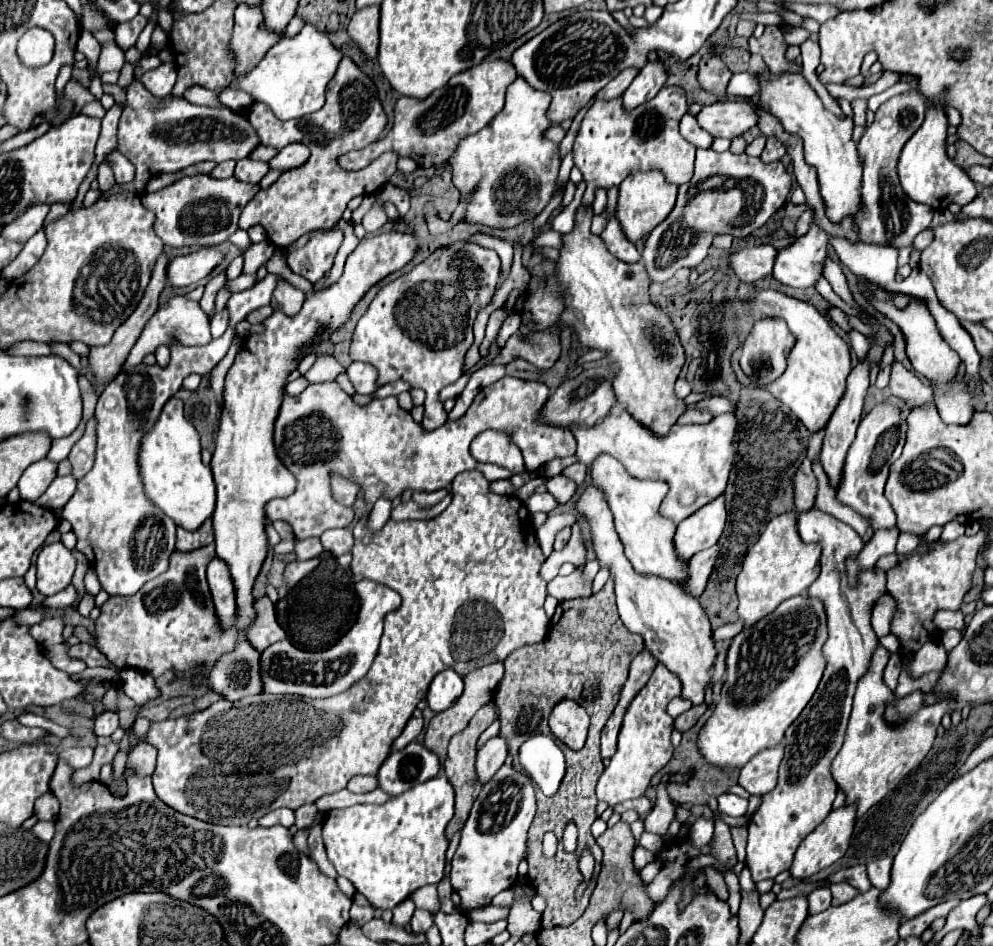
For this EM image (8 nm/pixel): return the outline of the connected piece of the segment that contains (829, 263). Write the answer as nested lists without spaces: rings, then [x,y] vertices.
[[[826,256],[826,264],[824,264],[824,278],[832,284],[832,290],[846,302],[846,304],[850,304],[850,306],[854,306],[856,310],[862,310],[862,308],[858,308],[858,304],[854,302],[854,298],[852,298],[852,294],[848,292],[848,286],[846,286],[846,278],[844,278],[844,274],[842,274],[842,268],[840,268],[840,264],[836,264],[830,256]]]

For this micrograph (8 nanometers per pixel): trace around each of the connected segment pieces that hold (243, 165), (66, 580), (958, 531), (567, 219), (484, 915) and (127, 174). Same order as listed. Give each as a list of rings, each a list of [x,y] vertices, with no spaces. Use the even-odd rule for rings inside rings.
[[[244,158],[236,164],[236,172],[234,178],[242,180],[242,182],[260,182],[266,174],[270,172],[270,164],[268,162],[256,162],[250,158]]]
[[[56,542],[42,548],[36,560],[36,568],[38,568],[38,584],[36,584],[38,592],[42,596],[52,596],[70,586],[76,570],[76,558],[62,542]]]
[[[954,520],[943,526],[940,538],[943,541],[952,541],[965,534],[965,525]]]
[[[582,181],[576,186],[572,202],[562,210],[552,221],[552,229],[561,235],[571,232],[574,228],[574,215],[577,207],[581,205],[586,183]]]
[[[488,906],[482,910],[474,910],[468,914],[468,918],[472,922],[496,922],[500,918],[504,918],[508,914],[508,908],[496,908],[496,906]]]
[[[112,152],[106,162],[114,168],[114,176],[116,176],[116,184],[126,184],[130,180],[134,180],[134,166],[118,152]]]

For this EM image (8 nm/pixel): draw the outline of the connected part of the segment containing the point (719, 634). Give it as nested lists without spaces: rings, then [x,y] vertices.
[[[742,620],[732,622],[732,624],[724,624],[724,626],[720,626],[720,628],[714,630],[714,640],[732,640],[742,628],[744,628]]]

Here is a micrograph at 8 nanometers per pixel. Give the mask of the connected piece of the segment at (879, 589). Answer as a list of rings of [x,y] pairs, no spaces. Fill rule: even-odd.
[[[808,510],[808,512],[800,512],[798,514],[798,532],[800,538],[804,542],[816,542],[822,546],[822,558],[820,558],[820,566],[822,572],[820,576],[814,580],[814,584],[810,586],[808,594],[816,596],[824,602],[826,614],[828,614],[828,640],[824,644],[824,656],[826,656],[826,670],[822,676],[822,682],[816,690],[816,694],[812,696],[812,700],[808,702],[808,706],[802,710],[802,714],[788,726],[786,730],[786,746],[784,746],[784,758],[778,770],[778,784],[772,792],[762,796],[762,804],[760,808],[754,812],[754,816],[750,818],[748,824],[748,856],[746,856],[746,866],[752,872],[752,880],[760,882],[766,878],[776,878],[780,872],[788,870],[794,858],[794,852],[798,848],[798,844],[818,826],[824,822],[824,818],[830,814],[832,810],[832,802],[836,798],[836,784],[830,776],[830,764],[836,758],[838,750],[842,748],[844,742],[844,734],[846,734],[846,726],[848,726],[848,718],[850,718],[850,710],[852,710],[852,698],[856,692],[856,684],[862,678],[862,674],[866,674],[866,668],[870,668],[870,656],[874,654],[874,648],[878,646],[878,638],[870,626],[870,612],[874,608],[874,604],[878,602],[878,598],[886,592],[884,584],[886,584],[886,574],[880,568],[870,568],[866,572],[858,574],[858,588],[850,588],[848,584],[848,576],[846,576],[846,560],[850,556],[858,556],[858,552],[862,552],[864,542],[862,538],[844,522],[836,520],[830,514],[824,514],[820,510]]]

